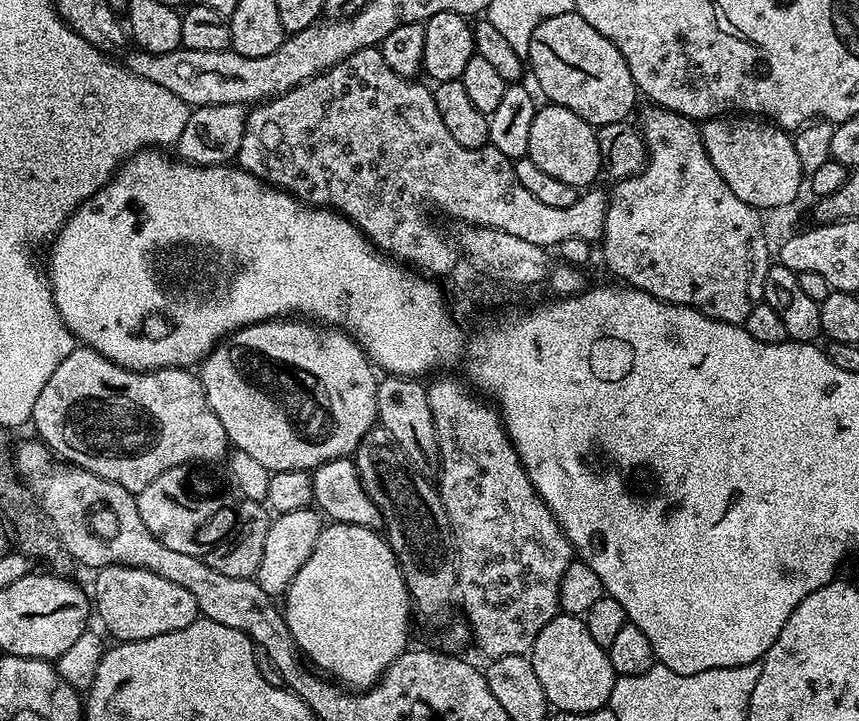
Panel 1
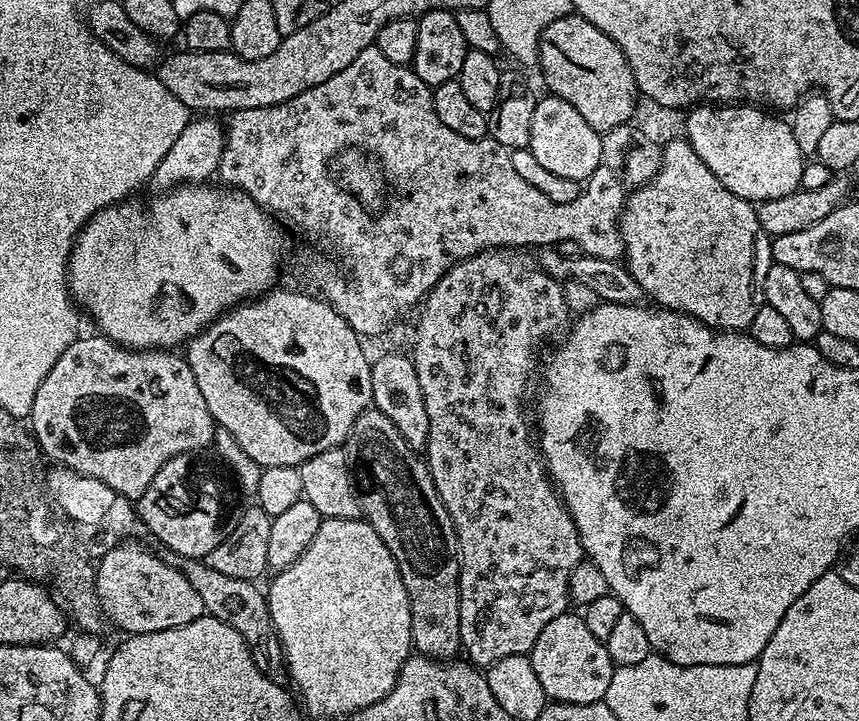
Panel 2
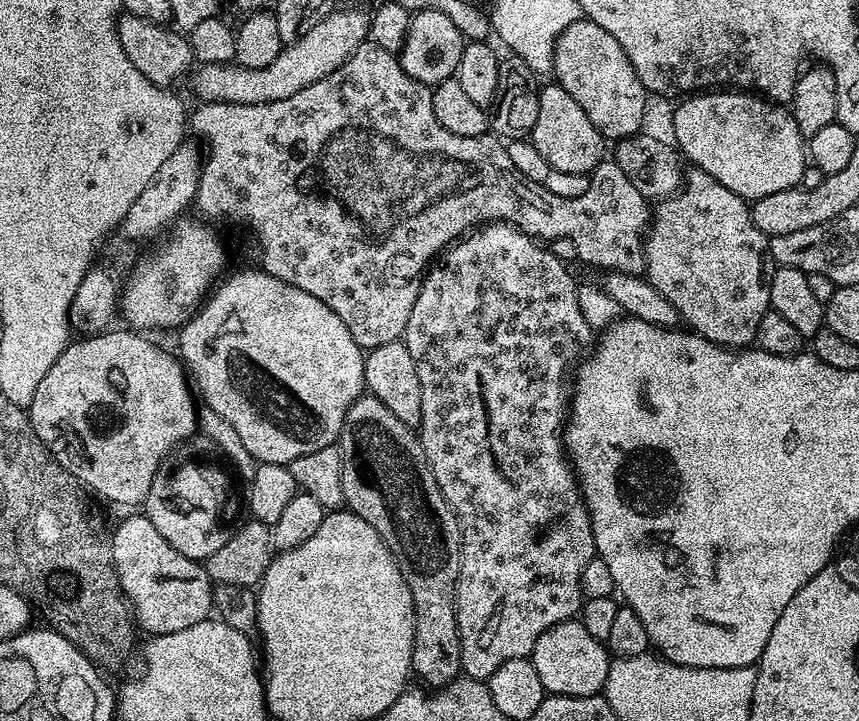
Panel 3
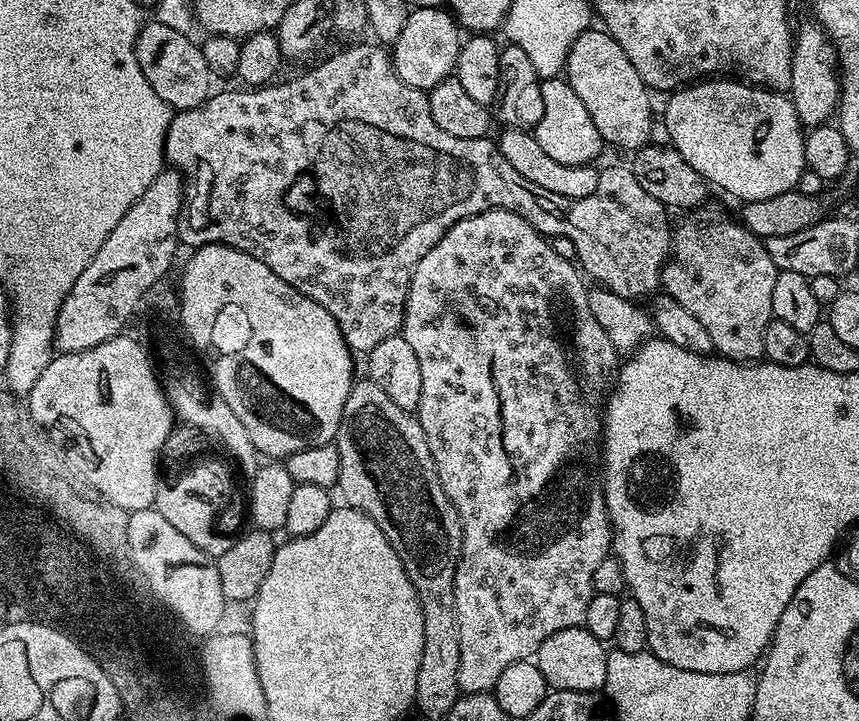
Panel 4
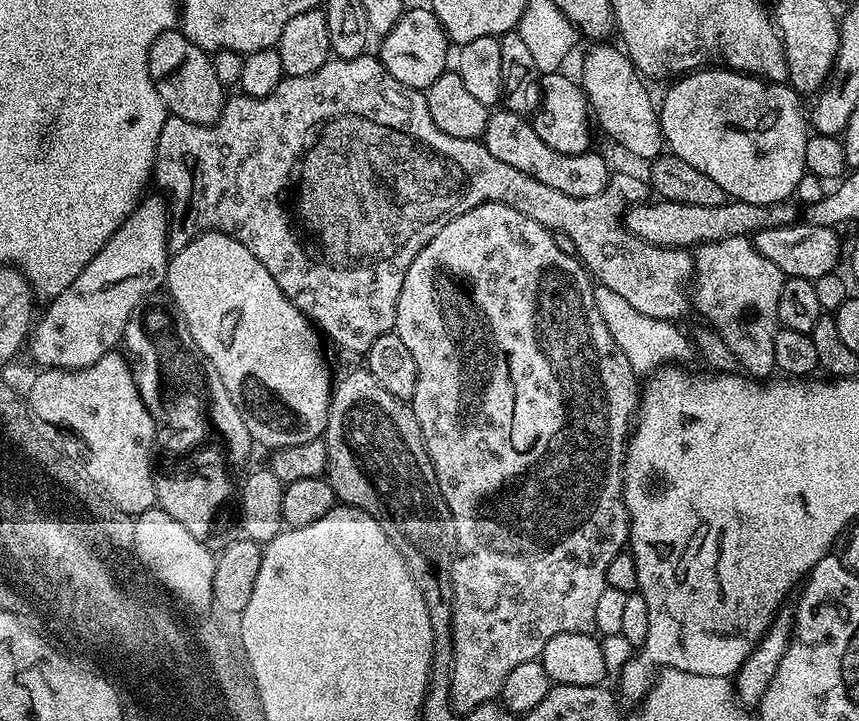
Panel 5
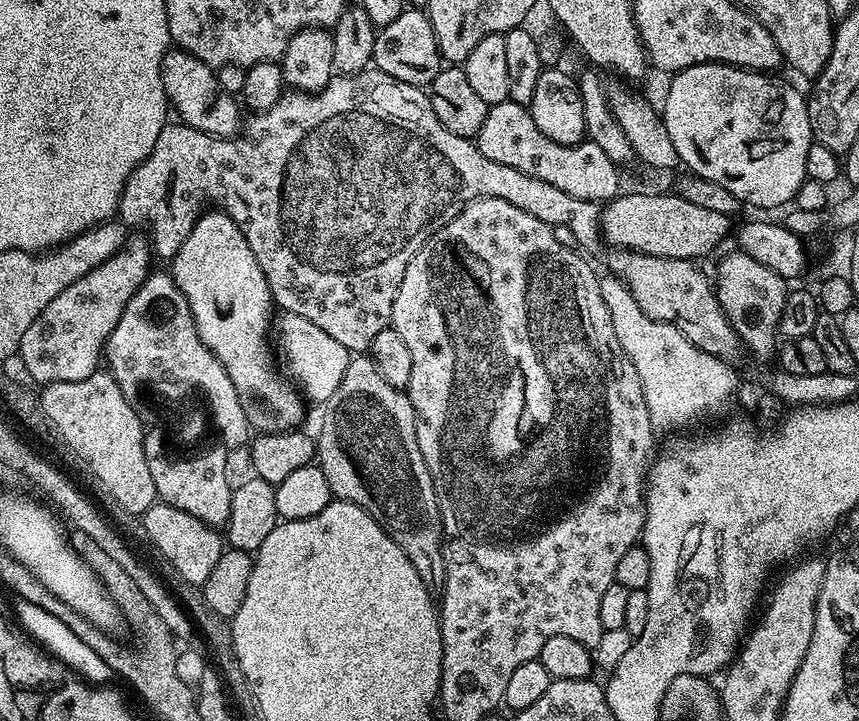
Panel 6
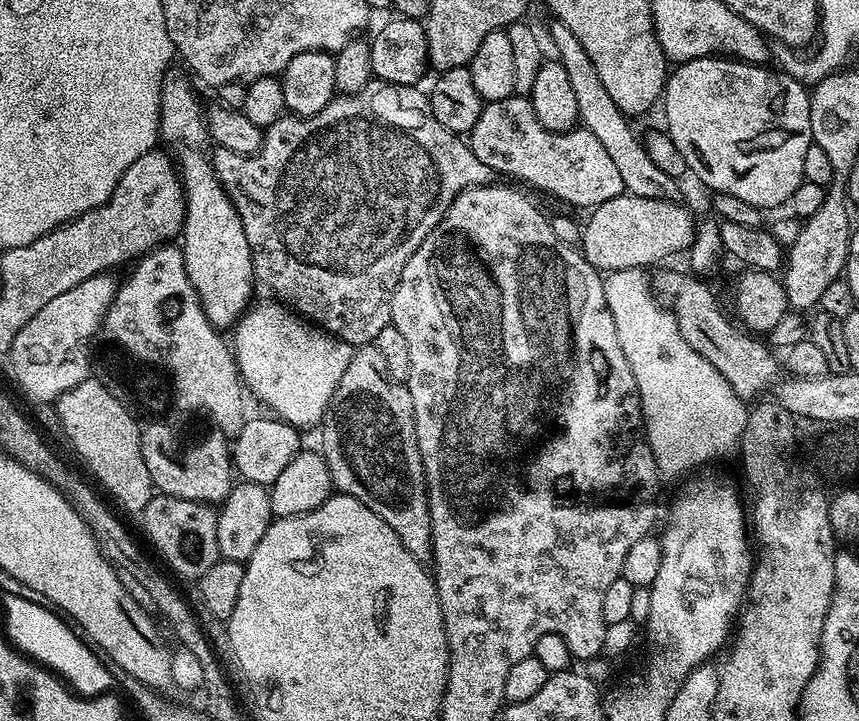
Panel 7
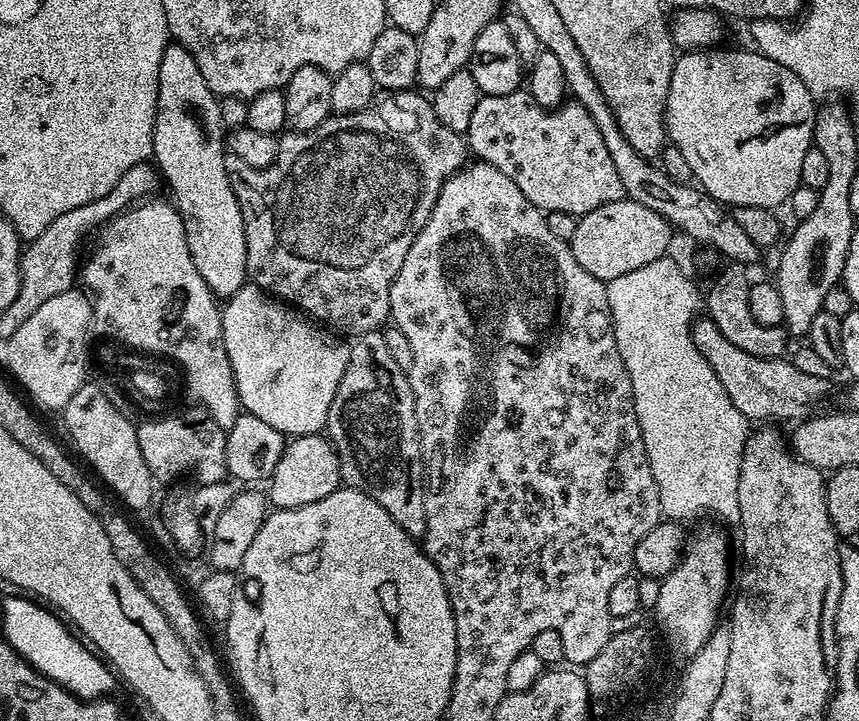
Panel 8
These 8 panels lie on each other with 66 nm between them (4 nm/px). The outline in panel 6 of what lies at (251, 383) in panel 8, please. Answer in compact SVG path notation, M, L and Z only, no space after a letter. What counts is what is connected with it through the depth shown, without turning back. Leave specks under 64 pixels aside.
M281 311L274 320L274 344L278 352L280 347L280 352L284 355L284 364L289 372L287 375L295 381L299 391L309 401L327 402L334 390L338 390L338 382L342 382L342 374L346 374L350 353L346 346L342 346L342 342L330 338L326 330L318 330L314 322L298 314Z

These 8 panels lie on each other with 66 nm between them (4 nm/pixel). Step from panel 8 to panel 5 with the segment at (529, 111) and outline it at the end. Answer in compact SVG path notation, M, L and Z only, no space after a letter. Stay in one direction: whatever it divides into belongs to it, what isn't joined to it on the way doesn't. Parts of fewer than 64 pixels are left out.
M507 110L496 111L489 115L482 142L486 150L490 150L494 158L498 158L498 162L506 162L506 166L514 166L514 170L542 182L542 186L562 190L562 194L570 194L574 198L590 198L606 190L610 169L595 150L582 154L558 154L558 150L550 150L550 146L546 146L542 138L538 138L525 117Z

